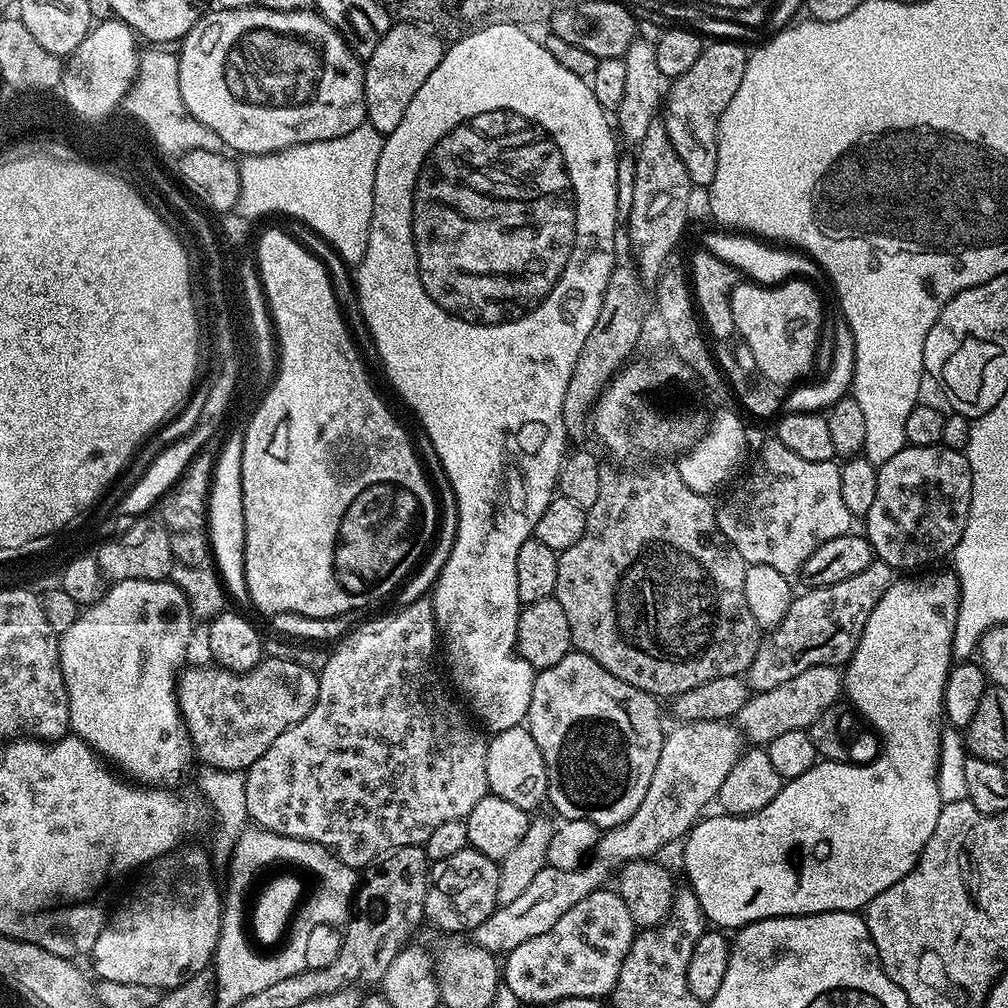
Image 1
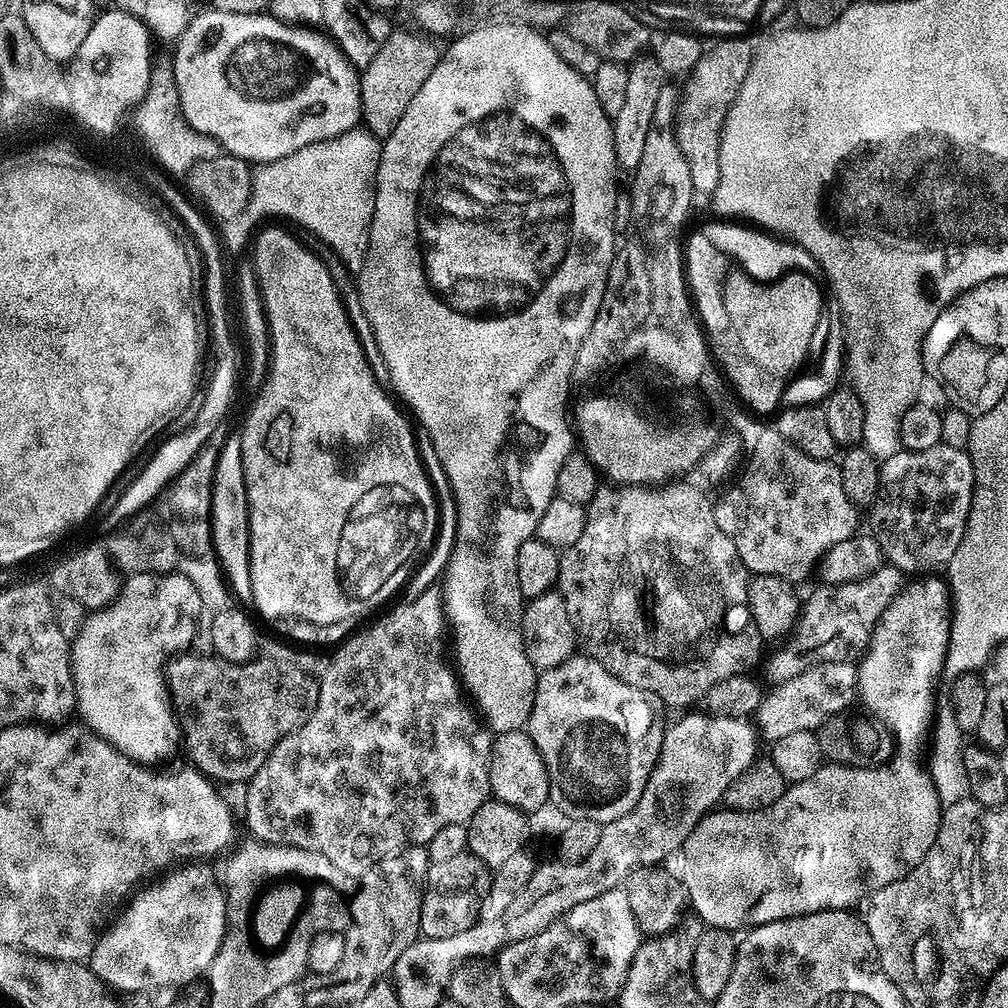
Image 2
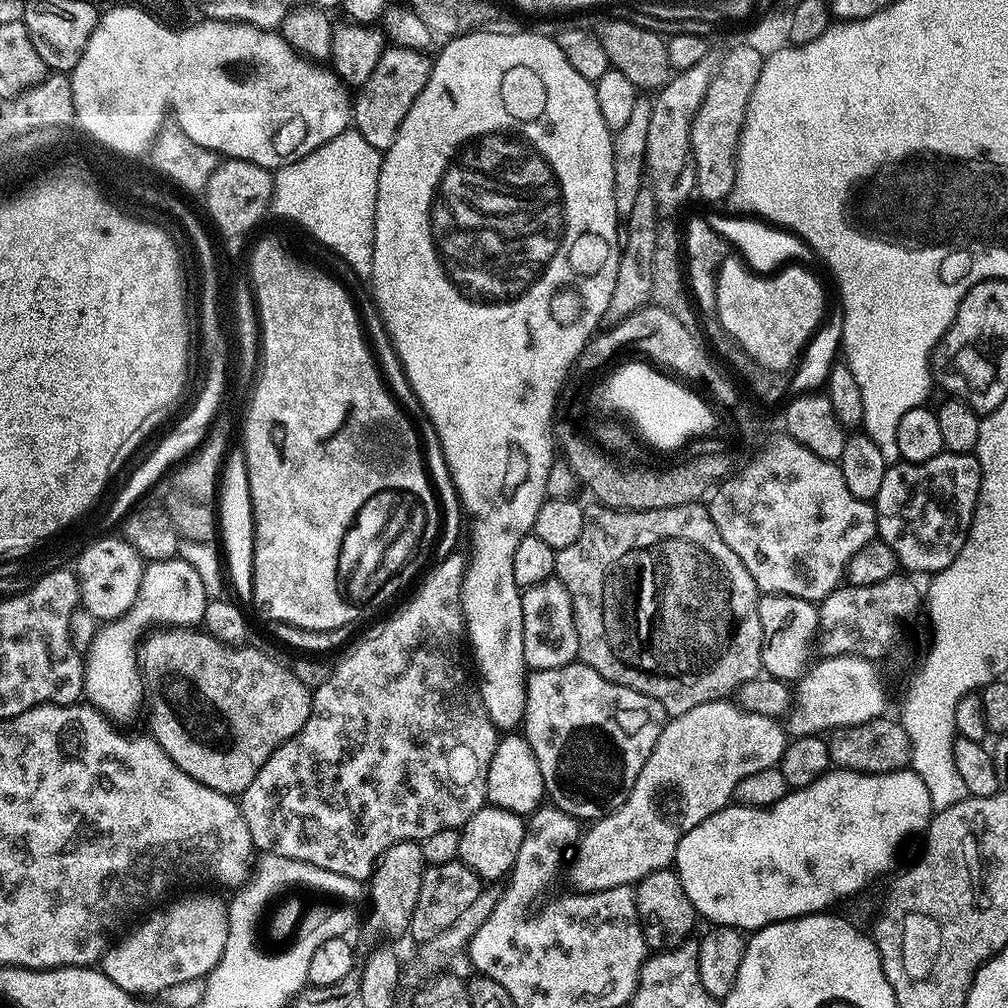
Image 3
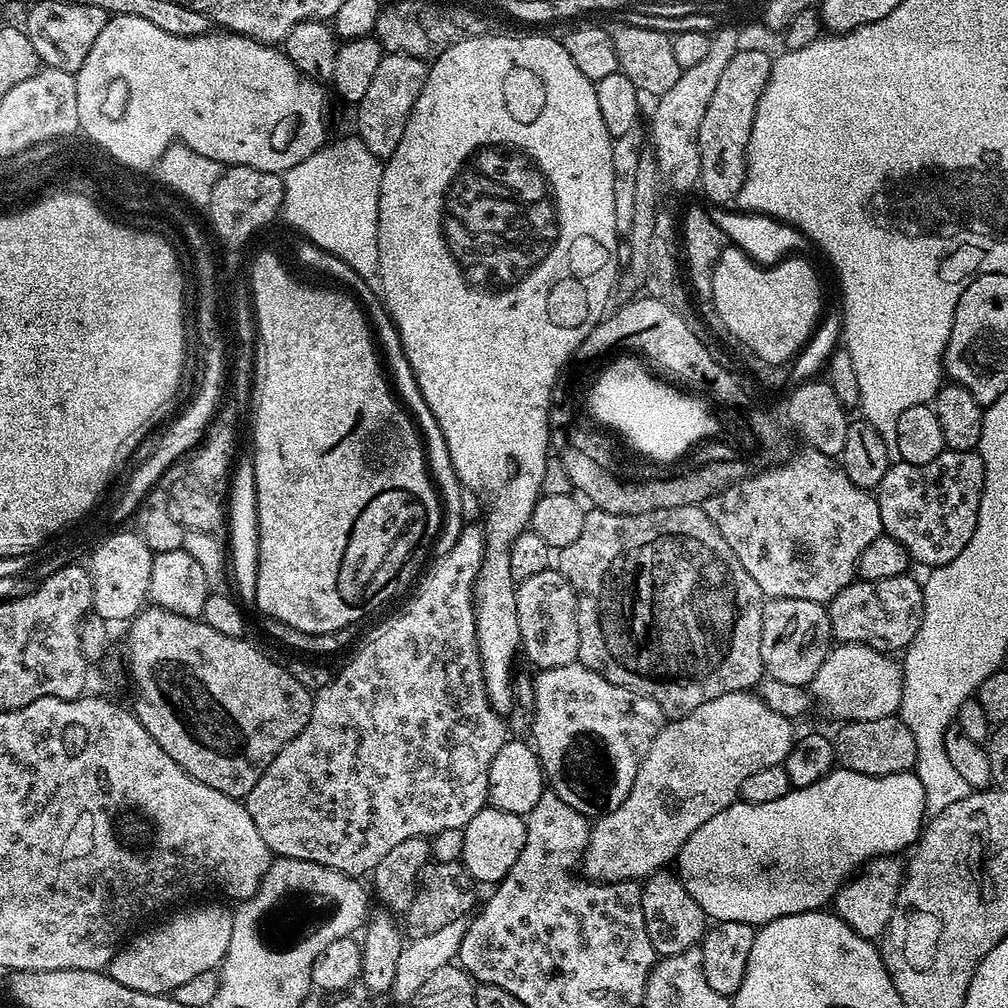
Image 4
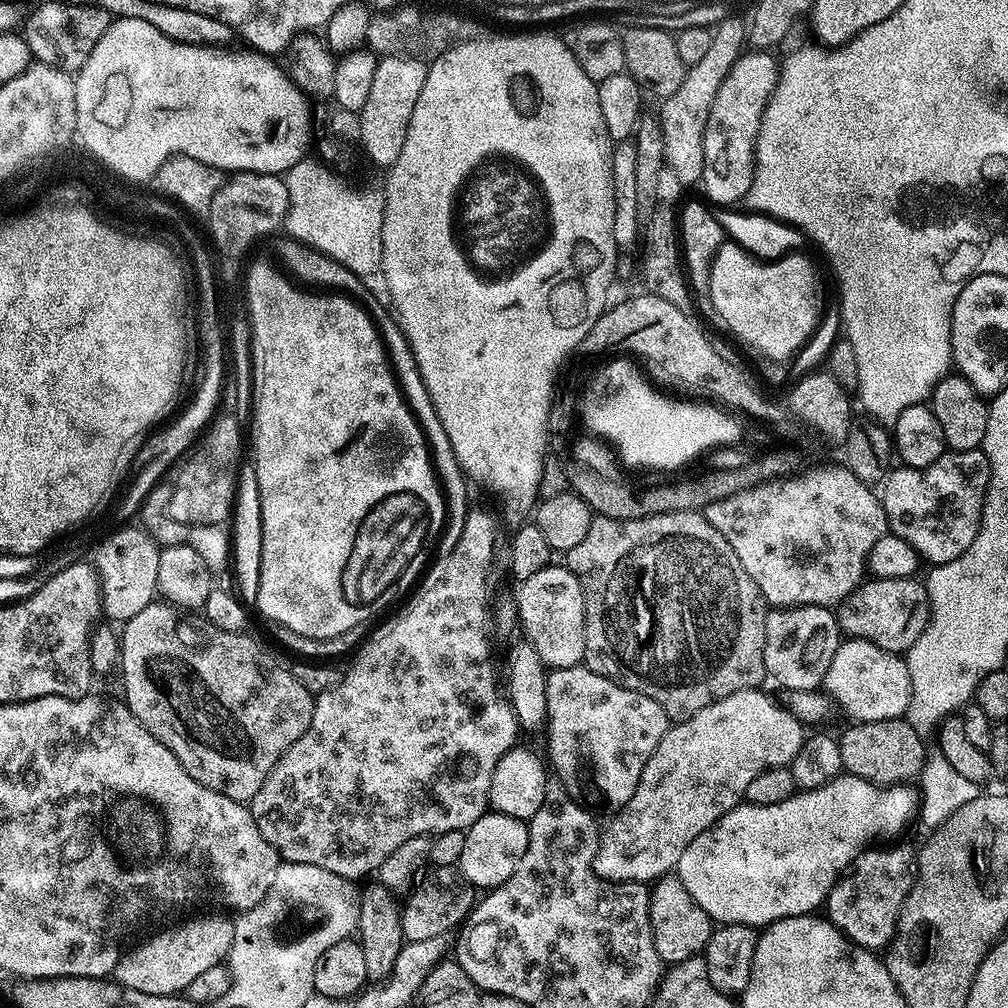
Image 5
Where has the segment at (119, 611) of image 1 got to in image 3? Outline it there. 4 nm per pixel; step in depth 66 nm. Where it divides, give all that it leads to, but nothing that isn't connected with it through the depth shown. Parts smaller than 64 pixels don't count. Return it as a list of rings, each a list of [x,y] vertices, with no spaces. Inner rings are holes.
[[[183,558],[151,561],[145,567],[138,594],[130,608],[117,620],[107,621],[87,645],[84,660],[87,703],[116,722],[130,719],[139,708],[141,711],[146,693],[138,649],[146,633],[157,626],[199,625],[206,614],[209,599],[206,586],[202,586],[202,578],[198,578],[198,570],[194,570],[190,562]]]

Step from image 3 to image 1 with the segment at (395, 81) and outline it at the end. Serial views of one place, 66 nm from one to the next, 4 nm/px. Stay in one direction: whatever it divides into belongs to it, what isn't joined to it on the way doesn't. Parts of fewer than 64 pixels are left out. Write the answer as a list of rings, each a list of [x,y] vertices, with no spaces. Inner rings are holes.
[[[416,22],[403,23],[393,23],[391,30],[381,38],[374,54],[367,57],[364,64],[366,120],[374,130],[385,134],[393,132],[398,122],[402,122],[406,106],[414,102],[414,94],[418,94],[418,90],[422,90],[422,82],[434,74],[446,51],[445,41],[435,31]]]

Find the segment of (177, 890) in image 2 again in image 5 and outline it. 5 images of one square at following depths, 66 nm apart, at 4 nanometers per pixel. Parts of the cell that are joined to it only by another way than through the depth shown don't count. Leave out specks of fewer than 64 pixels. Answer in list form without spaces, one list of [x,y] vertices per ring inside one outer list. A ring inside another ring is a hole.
[[[200,916],[177,928],[167,928],[160,930],[165,932],[152,934],[157,936],[149,935],[145,944],[137,943],[131,951],[121,955],[114,973],[115,983],[121,988],[138,990],[138,994],[174,996],[183,993],[198,974],[227,961],[234,942],[234,923],[231,919],[227,920],[224,916]]]

